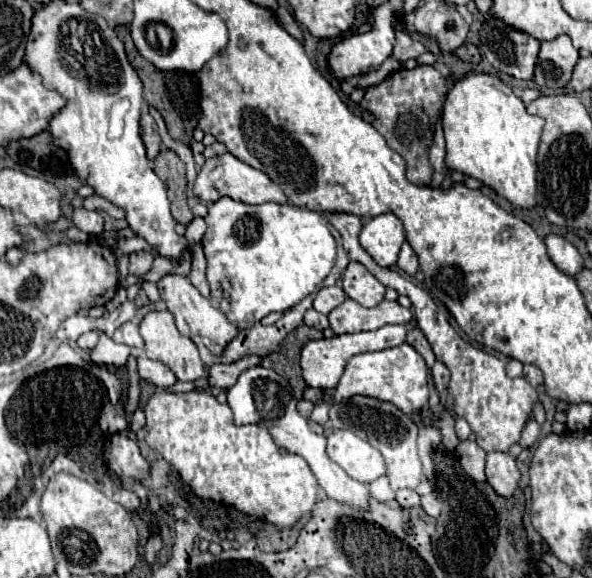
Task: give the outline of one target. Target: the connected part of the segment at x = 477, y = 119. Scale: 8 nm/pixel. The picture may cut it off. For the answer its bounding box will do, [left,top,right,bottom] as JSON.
[441,69,543,207]

